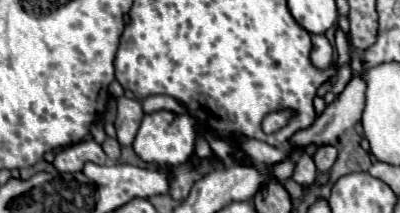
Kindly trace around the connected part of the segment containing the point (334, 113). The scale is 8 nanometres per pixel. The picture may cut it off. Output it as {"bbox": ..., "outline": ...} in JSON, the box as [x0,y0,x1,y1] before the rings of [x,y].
{"bbox":[291,76,365,146],"outline":[[[353,76],[353,80],[345,86],[343,94],[335,98],[331,106],[325,108],[325,112],[313,122],[309,130],[301,130],[291,138],[291,144],[295,146],[307,146],[309,142],[315,144],[335,144],[337,138],[355,126],[361,120],[365,106],[365,82],[359,76]]]}

